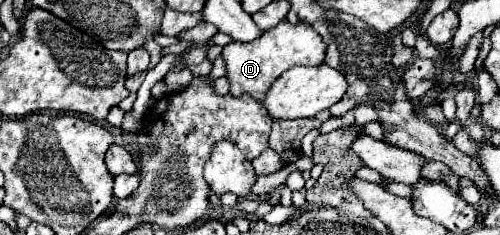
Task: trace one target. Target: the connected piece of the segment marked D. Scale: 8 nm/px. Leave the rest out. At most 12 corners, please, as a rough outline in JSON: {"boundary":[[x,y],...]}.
{"boundary":[[287,19],[221,53],[229,93],[263,101],[295,65],[321,65],[325,43]]}

